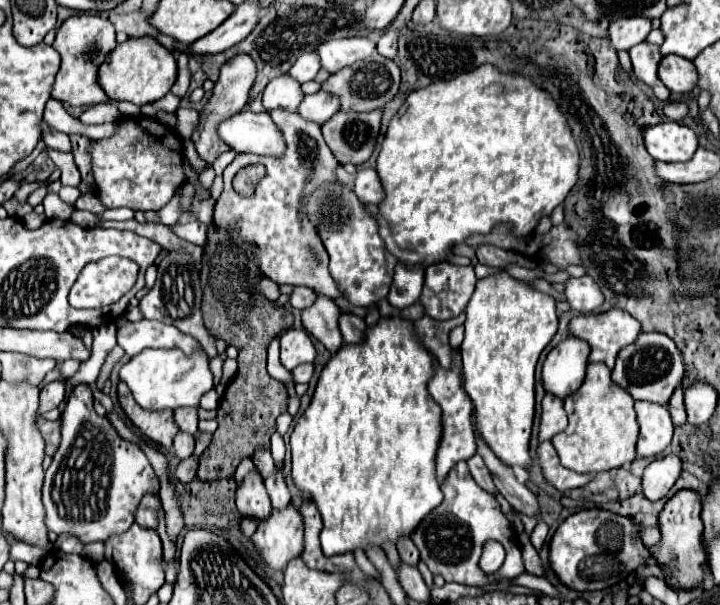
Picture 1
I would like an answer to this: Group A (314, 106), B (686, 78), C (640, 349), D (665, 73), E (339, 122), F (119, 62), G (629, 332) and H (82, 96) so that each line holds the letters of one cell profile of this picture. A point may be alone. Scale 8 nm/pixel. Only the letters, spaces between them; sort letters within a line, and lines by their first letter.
A
B D
C
E
F
G
H

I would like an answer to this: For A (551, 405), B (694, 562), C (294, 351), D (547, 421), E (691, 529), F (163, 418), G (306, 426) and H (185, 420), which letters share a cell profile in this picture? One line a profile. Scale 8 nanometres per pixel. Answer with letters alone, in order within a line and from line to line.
A D
B E
C
F
G
H

